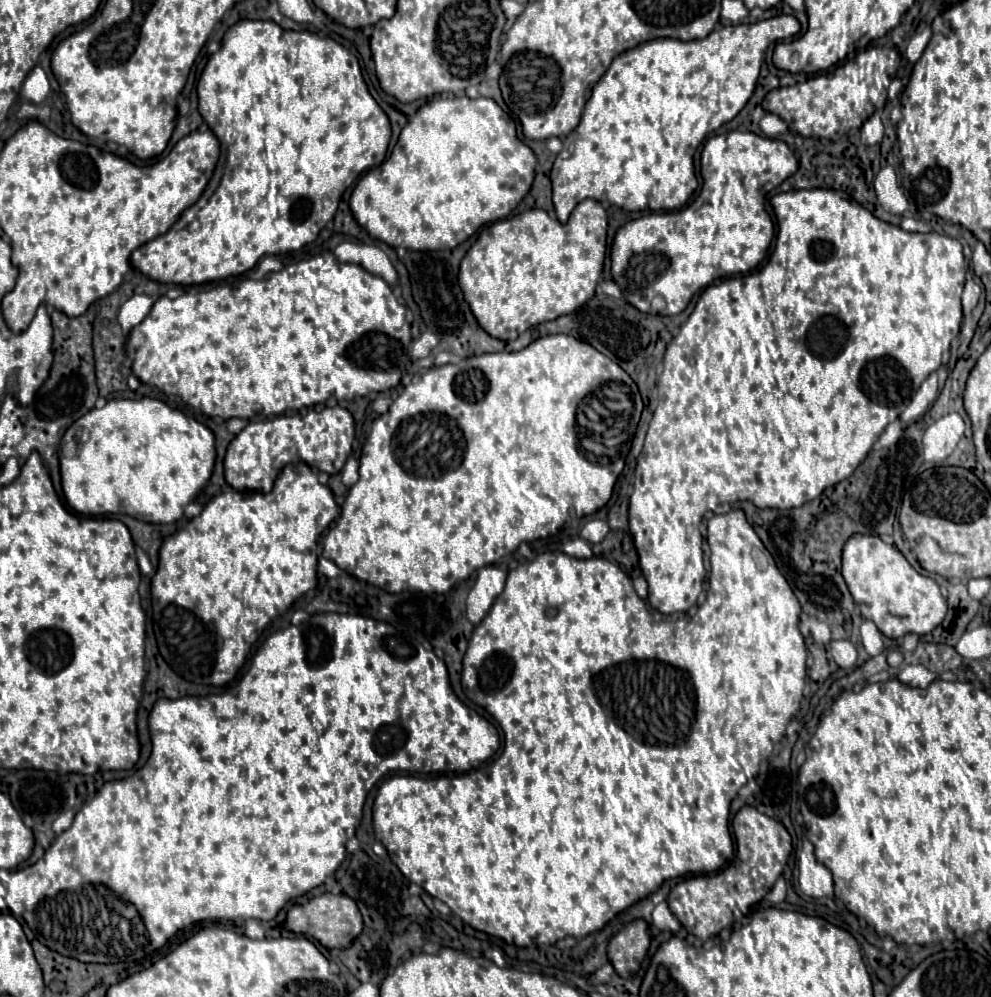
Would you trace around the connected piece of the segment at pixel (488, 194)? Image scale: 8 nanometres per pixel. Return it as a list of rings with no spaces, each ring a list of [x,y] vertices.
[[[437,98],[407,122],[389,160],[357,182],[349,206],[375,240],[407,250],[449,250],[483,224],[509,216],[529,192],[535,164],[533,150],[517,138],[515,122],[495,100]]]

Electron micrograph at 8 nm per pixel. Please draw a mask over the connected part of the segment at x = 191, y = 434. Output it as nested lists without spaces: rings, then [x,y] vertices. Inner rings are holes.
[[[155,398],[109,400],[103,408],[93,408],[63,434],[59,446],[61,480],[67,504],[85,516],[129,514],[151,524],[169,524],[183,516],[183,508],[207,484],[215,464],[215,438],[211,430],[179,410],[171,410]]]

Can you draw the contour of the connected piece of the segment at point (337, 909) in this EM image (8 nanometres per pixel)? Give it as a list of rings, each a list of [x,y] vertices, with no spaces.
[[[325,892],[303,904],[293,904],[285,918],[285,928],[295,934],[307,934],[319,940],[325,948],[347,948],[363,930],[363,920],[357,910],[357,904],[347,894]]]

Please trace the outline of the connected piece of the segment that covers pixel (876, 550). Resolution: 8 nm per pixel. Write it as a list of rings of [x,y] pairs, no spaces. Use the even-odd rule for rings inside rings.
[[[853,534],[843,546],[841,572],[861,614],[873,620],[887,638],[901,638],[907,632],[929,634],[947,614],[947,602],[941,596],[939,584],[919,574],[895,546],[885,544],[879,536]]]

